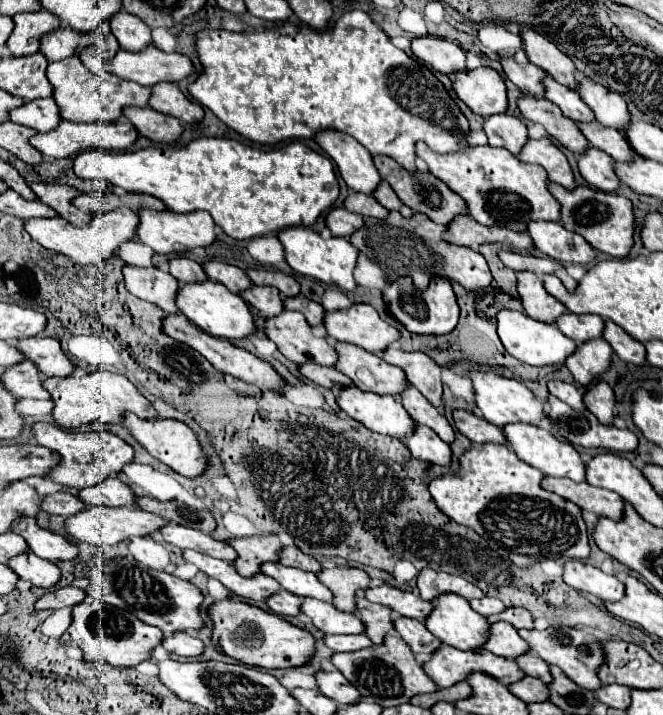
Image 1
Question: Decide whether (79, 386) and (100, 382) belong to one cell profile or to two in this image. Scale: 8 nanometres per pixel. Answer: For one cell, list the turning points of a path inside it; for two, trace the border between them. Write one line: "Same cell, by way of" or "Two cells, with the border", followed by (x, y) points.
Same cell, by way of (81, 390)

